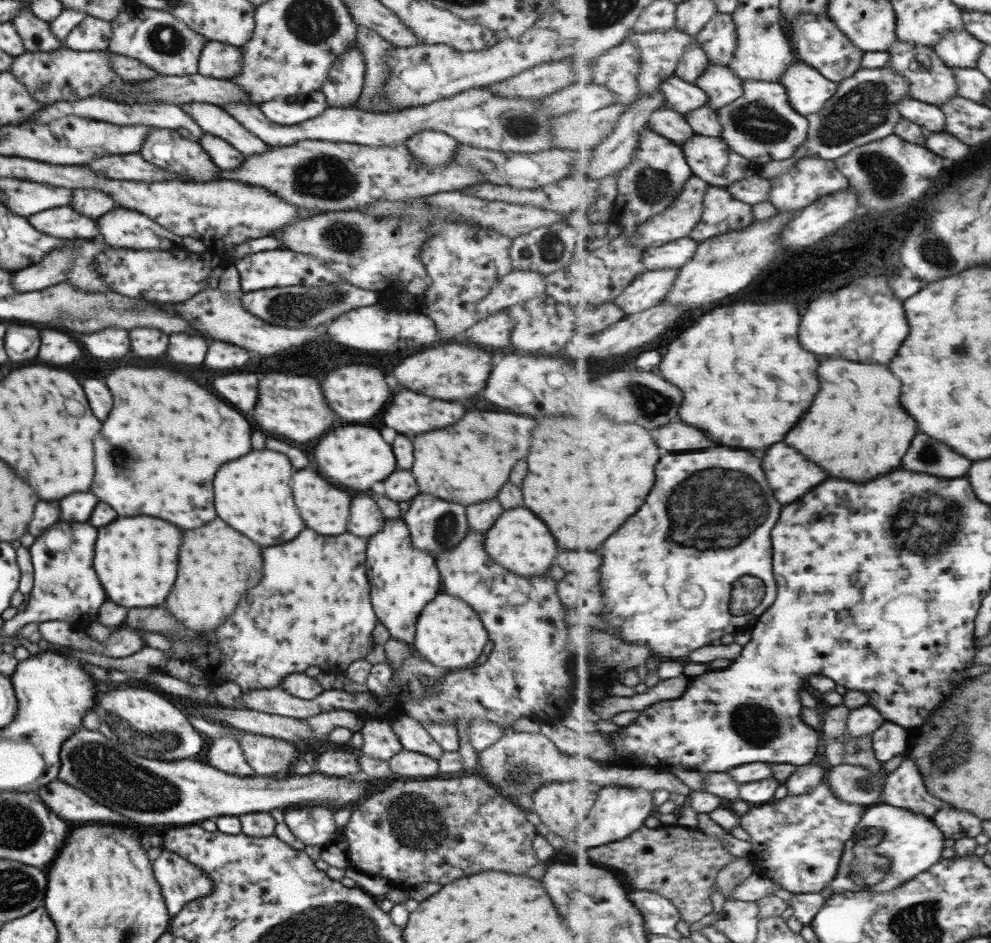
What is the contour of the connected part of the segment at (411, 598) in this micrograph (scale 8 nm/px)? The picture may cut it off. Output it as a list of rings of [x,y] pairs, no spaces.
[[[401,517],[397,520],[385,519],[381,531],[367,540],[366,550],[366,576],[370,584],[370,603],[376,620],[387,628],[393,640],[411,646],[417,615],[425,604],[441,592],[435,560],[429,552],[413,548]]]

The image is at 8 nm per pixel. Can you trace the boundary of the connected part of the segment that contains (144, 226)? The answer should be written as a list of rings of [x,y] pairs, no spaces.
[[[113,208],[113,212],[105,212],[105,216],[99,216],[95,222],[99,226],[99,234],[109,246],[131,250],[169,250],[181,244],[179,236],[163,230],[139,212],[125,208]]]

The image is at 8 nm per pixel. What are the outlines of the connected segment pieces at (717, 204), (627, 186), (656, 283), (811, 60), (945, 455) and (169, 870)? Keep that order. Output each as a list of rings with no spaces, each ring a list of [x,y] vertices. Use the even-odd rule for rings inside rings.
[[[709,185],[705,193],[701,222],[691,231],[690,237],[701,242],[744,229],[753,221],[755,218],[751,204],[733,198],[725,187]]]
[[[650,127],[643,129],[639,148],[633,153],[633,162],[619,172],[619,194],[611,210],[612,221],[621,224],[623,228],[621,240],[635,245],[640,238],[637,234],[639,226],[647,222],[651,216],[671,207],[675,203],[674,200],[680,196],[685,183],[693,175],[694,172],[689,167],[681,145]]]
[[[680,269],[647,271],[636,279],[614,301],[627,315],[647,311],[663,302],[672,291]]]
[[[801,13],[794,23],[790,24],[793,45],[797,48],[800,61],[814,66],[829,80],[840,83],[856,74],[864,65],[863,57],[866,54],[857,47],[831,20],[829,15],[815,13]]]
[[[927,434],[917,436],[913,440],[913,448],[909,448],[909,456],[905,456],[905,468],[913,472],[927,472],[943,478],[959,478],[971,470],[971,460],[955,452],[951,446],[935,440]]]
[[[162,850],[151,866],[170,918],[184,904],[212,891],[211,879],[200,868],[174,852]]]

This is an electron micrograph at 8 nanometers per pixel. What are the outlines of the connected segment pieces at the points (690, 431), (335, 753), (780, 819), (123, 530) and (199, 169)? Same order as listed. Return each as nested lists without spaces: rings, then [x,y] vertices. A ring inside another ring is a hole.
[[[673,422],[663,428],[659,428],[657,444],[661,448],[671,450],[671,452],[681,452],[681,450],[699,450],[699,448],[709,448],[715,446],[711,438],[701,428],[695,428],[685,422]]]
[[[331,748],[315,758],[312,765],[317,773],[329,776],[348,776],[361,774],[357,759],[353,753]]]
[[[822,783],[812,792],[804,795],[787,794],[783,800],[775,800],[775,804],[757,806],[748,812],[747,816],[741,816],[739,823],[751,838],[751,850],[747,854],[749,861],[758,867],[761,875],[774,880],[784,889],[792,893],[823,893],[827,886],[835,880],[837,870],[841,866],[843,848],[847,846],[847,840],[854,839],[856,828],[859,826],[863,815],[866,813],[864,805],[851,804],[841,800],[829,784]]]
[[[151,516],[119,518],[99,528],[93,568],[107,598],[125,608],[145,608],[163,604],[175,582],[179,542],[181,528]]]
[[[156,128],[149,134],[145,135],[143,144],[138,152],[146,163],[154,164],[159,168],[173,171],[175,175],[179,175],[179,180],[199,180],[199,182],[207,182],[217,180],[218,172],[221,171],[204,150],[201,150],[197,140],[192,141],[181,136],[176,129]],[[187,172],[187,174],[181,174]]]

